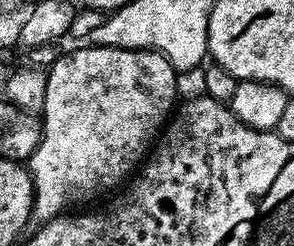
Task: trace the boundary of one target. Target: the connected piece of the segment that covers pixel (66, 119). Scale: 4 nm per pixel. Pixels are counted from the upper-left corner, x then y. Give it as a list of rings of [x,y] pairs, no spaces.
[[[91,44],[81,46],[84,46],[81,50],[72,50],[69,54],[66,54],[66,52],[61,53],[57,61],[47,67],[46,70],[47,80],[42,111],[40,143],[38,144],[38,148],[34,148],[31,158],[27,159],[26,162],[28,172],[32,176],[31,221],[33,223],[36,222],[36,224],[43,224],[59,218],[61,214],[79,207],[76,206],[79,202],[88,202],[91,198],[96,198],[99,194],[104,194],[107,190],[114,189],[116,185],[119,187],[143,163],[146,155],[149,153],[150,147],[155,143],[161,131],[163,131],[178,102],[178,97],[176,98],[176,78],[178,78],[178,71],[173,68],[166,56],[162,56],[156,50],[127,50],[126,48],[94,46]]]

